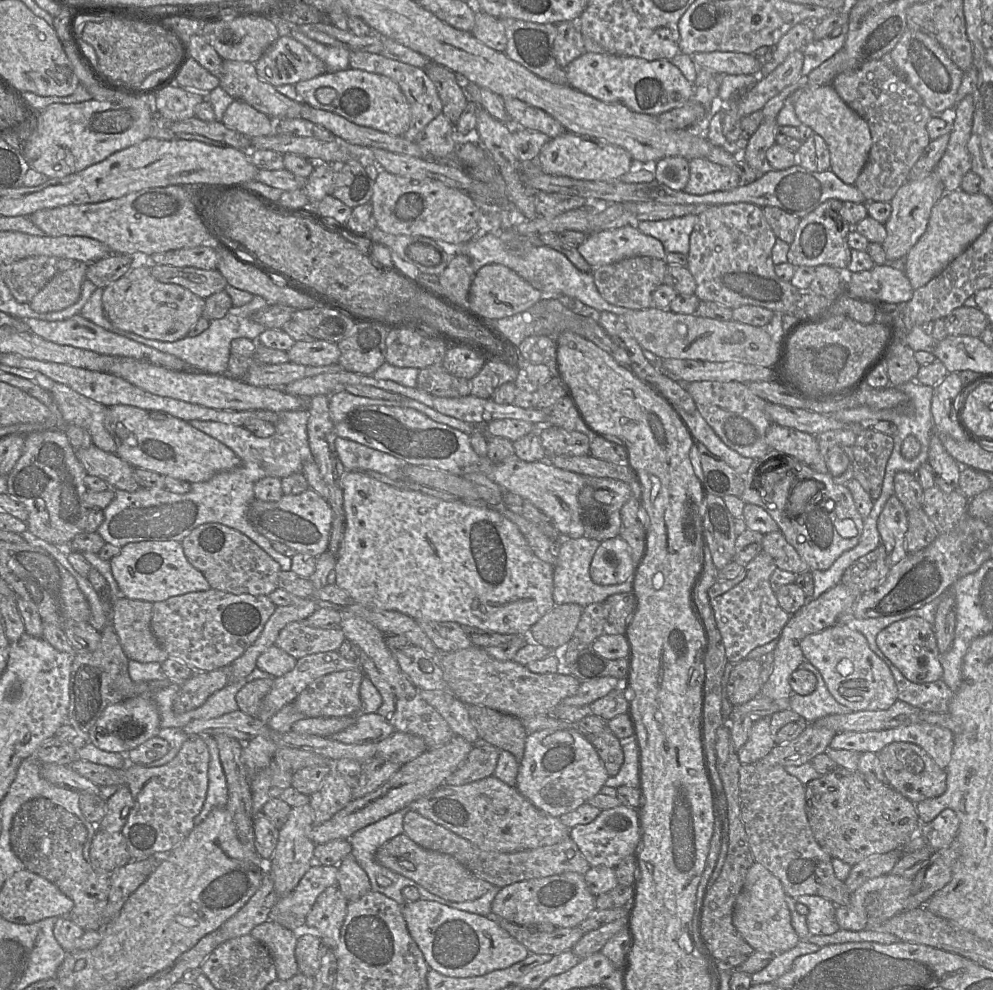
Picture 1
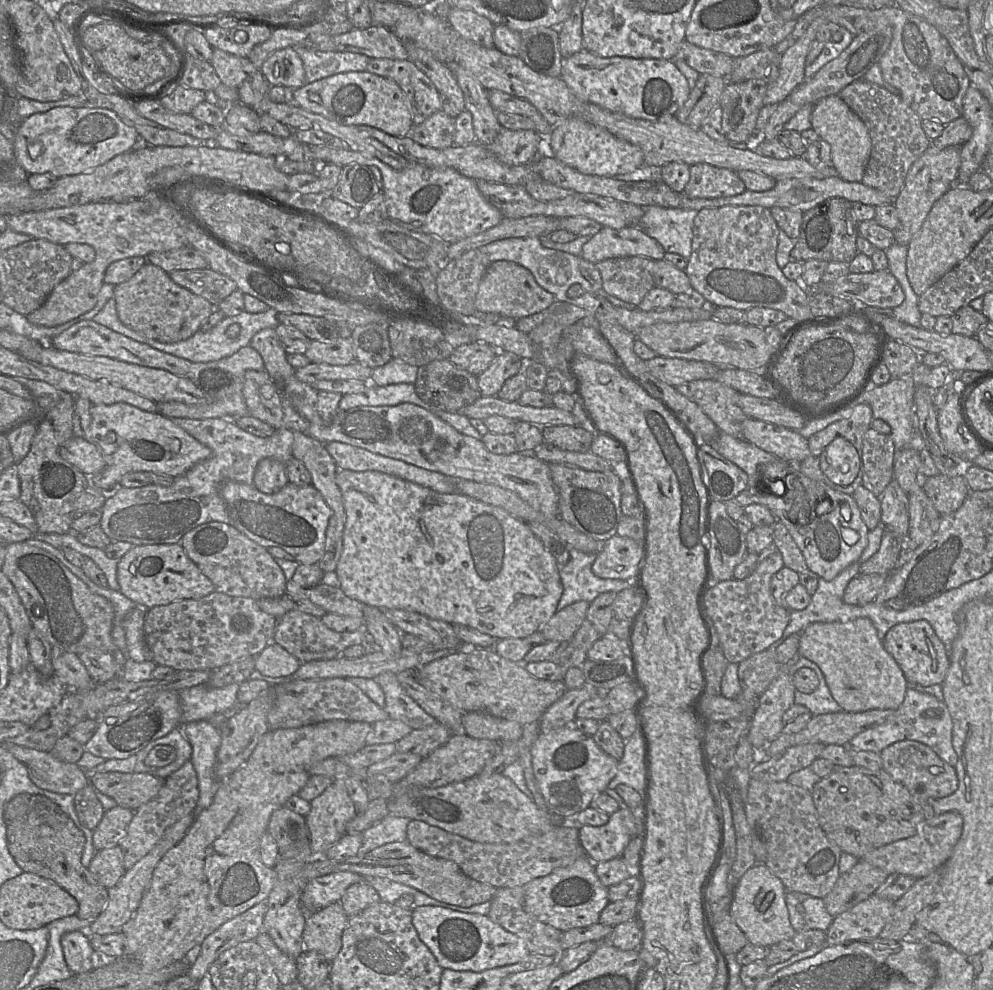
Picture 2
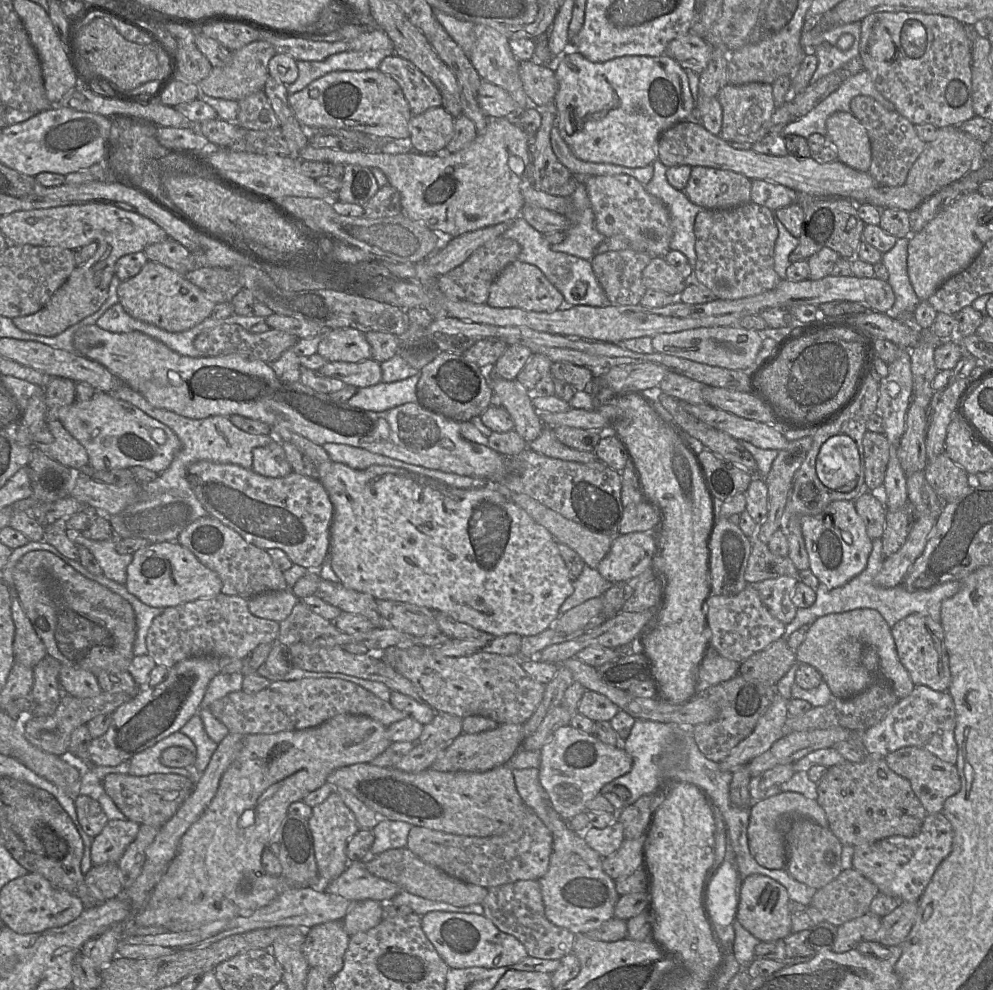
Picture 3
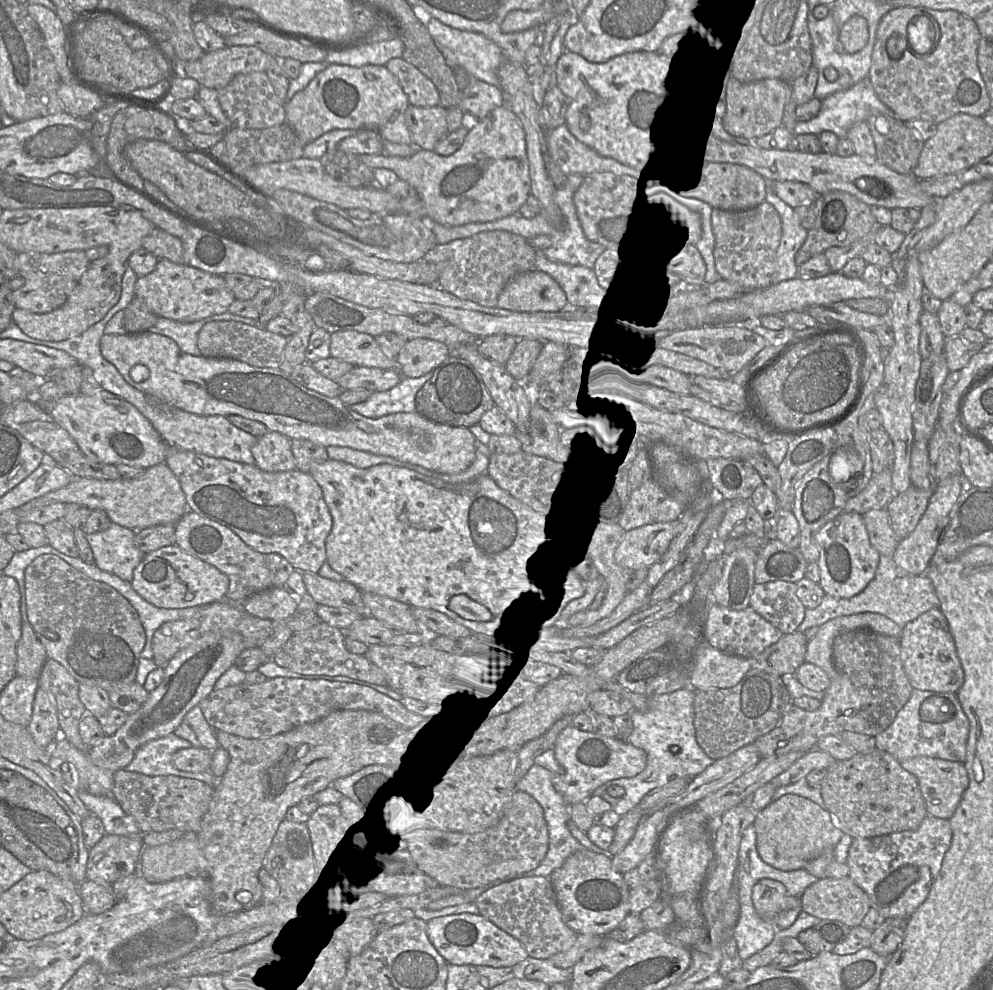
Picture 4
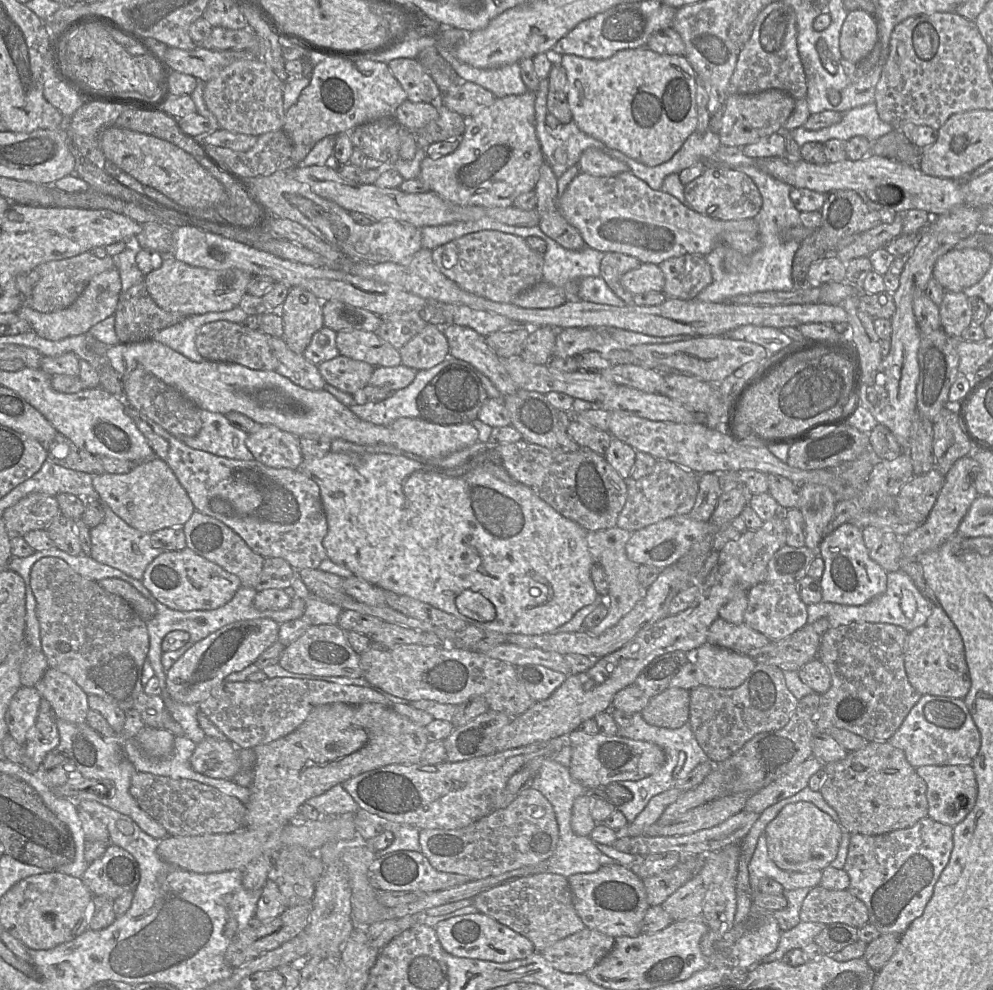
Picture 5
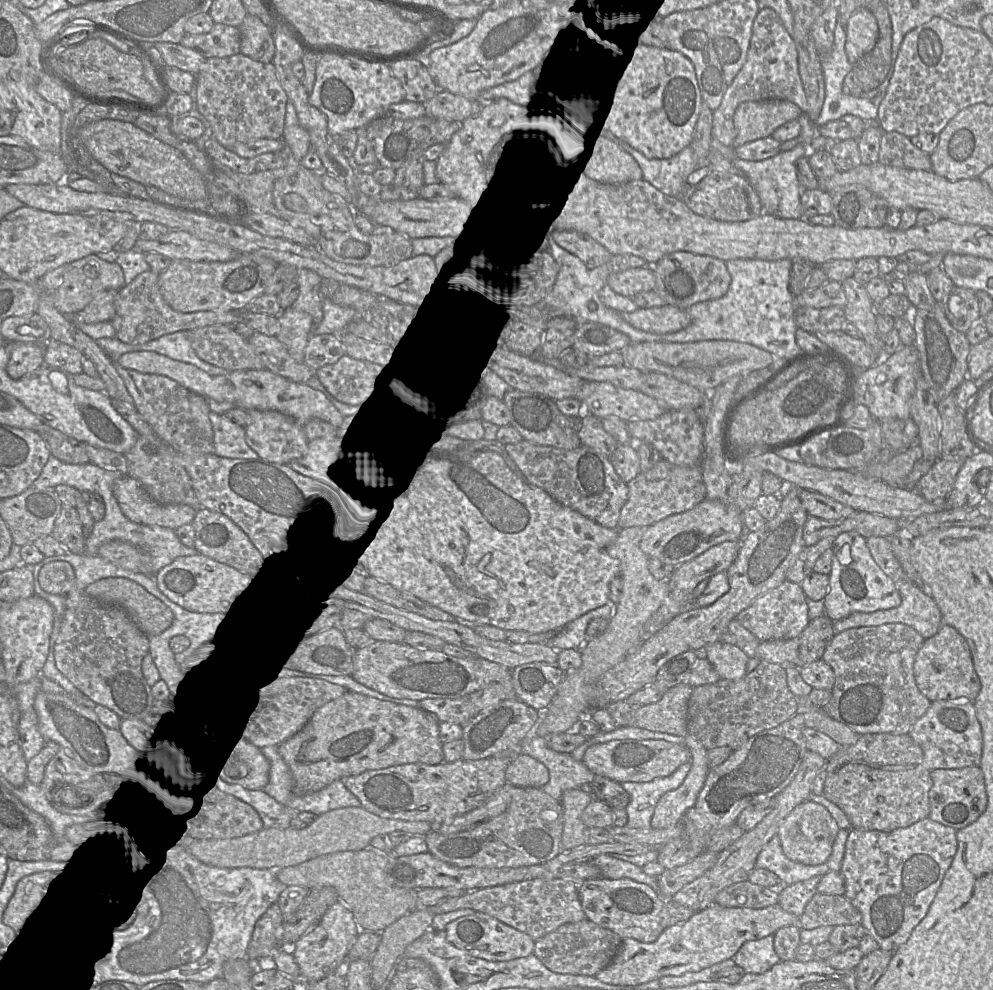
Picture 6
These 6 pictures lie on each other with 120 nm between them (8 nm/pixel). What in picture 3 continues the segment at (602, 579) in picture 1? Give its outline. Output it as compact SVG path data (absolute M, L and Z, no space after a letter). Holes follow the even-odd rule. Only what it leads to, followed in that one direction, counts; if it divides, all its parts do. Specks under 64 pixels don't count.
M632 532L617 535L597 571L611 583L627 582L652 567L656 553L656 534Z

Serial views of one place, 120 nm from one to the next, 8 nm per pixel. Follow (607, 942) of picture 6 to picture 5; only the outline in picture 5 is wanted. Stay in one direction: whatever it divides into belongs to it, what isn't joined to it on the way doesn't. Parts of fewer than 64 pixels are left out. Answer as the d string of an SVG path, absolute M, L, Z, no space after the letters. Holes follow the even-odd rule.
M584 928L541 952L550 965L568 974L585 974L598 964L613 948L615 938Z

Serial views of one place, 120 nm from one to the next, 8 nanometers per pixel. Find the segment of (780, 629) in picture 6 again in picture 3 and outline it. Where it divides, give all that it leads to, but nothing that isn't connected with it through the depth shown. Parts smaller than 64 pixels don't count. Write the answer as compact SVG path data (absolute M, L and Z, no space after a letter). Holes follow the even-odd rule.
M780 576L752 585L771 615L787 625L795 618L798 609L792 602L798 581L799 579L795 577Z

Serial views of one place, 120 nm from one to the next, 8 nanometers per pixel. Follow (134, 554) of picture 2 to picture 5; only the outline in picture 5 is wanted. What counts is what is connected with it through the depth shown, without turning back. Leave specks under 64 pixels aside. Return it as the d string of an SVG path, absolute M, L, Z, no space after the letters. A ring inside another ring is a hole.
M186 547L164 551L147 567L141 580L161 603L177 611L214 610L227 604L242 587L239 577Z

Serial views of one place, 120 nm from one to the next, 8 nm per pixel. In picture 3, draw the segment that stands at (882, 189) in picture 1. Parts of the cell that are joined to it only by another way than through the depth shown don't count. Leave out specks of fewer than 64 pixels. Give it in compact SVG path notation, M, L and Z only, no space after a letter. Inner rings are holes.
M858 95L850 102L851 113L866 129L871 147L871 164L868 173L880 186L902 186L909 169L926 145L917 135L915 125L896 110L889 111L870 96Z

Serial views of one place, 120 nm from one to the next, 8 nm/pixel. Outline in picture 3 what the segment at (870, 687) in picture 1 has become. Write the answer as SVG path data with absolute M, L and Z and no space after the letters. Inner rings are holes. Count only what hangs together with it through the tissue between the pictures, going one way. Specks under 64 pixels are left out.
M860 608L818 618L809 627L804 641L796 651L796 660L815 667L837 698L850 698L879 679L891 686L899 700L907 697L915 686L898 658L891 628L874 609ZM865 648L876 653L877 662L868 664L863 661Z

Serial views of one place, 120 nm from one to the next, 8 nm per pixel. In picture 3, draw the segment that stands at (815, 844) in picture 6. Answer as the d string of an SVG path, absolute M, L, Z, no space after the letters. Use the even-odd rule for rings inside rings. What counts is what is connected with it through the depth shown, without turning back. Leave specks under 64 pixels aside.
M780 792L762 801L754 801L748 824L748 848L756 862L771 870L783 869L786 865L786 845L783 819L789 817L808 818L822 827L828 827L827 816L816 800L797 792Z

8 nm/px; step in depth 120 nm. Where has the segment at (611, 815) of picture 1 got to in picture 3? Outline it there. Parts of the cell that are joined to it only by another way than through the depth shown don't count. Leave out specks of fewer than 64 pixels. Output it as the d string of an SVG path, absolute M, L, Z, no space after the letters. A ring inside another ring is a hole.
M619 820L603 829L588 827L583 831L583 838L602 858L607 858L614 854L624 841L624 828Z

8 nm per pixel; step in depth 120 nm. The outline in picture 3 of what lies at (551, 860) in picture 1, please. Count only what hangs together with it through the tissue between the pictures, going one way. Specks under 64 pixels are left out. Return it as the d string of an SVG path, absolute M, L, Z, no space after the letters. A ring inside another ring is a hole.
M527 807L525 817L506 833L490 837L463 836L412 826L407 846L423 862L463 882L492 888L520 880L538 880L548 871L553 847L551 831Z

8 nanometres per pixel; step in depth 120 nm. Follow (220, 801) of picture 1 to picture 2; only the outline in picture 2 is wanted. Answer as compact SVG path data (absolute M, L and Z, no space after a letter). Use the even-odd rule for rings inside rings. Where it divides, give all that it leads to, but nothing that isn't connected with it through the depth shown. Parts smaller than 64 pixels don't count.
M209 720L184 723L178 727L192 746L190 760L197 773L199 786L199 798L193 812L196 818L202 810L210 806L221 783L221 780L214 774L221 734Z

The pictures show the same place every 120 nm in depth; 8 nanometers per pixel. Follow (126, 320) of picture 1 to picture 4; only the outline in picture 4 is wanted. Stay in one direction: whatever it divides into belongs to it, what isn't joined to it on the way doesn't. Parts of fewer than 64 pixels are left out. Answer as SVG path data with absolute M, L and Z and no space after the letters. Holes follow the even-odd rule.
M159 259L151 273L137 279L134 296L143 300L156 316L185 323L225 313L235 300L222 275L204 272L187 264L173 263L168 259Z

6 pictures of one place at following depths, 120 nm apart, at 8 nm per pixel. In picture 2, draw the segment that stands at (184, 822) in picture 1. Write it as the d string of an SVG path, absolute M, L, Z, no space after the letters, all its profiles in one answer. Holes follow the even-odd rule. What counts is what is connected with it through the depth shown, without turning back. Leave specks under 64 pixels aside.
M192 761L185 762L178 770L164 779L158 795L134 811L126 836L118 843L123 853L126 870L143 858L159 841L164 831L184 816L194 812L199 798L197 773Z

